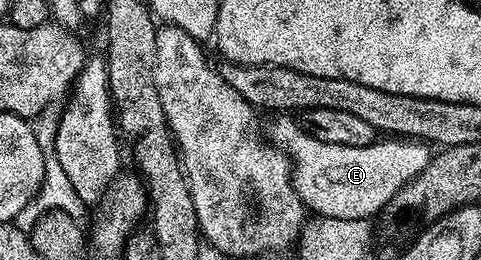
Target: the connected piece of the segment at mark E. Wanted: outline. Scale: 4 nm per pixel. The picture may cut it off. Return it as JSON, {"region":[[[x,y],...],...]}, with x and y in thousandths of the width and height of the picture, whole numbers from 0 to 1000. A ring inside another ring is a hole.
{"region":[[[576,438],[565,454],[557,535],[570,569],[584,573],[609,638],[609,723],[644,819],[667,838],[707,846],[767,846],[782,815],[805,800],[817,754],[854,685],[884,650],[896,612],[890,550],[873,535],[786,531],[763,562],[696,562],[688,546],[663,546],[634,504],[601,438]]]}

